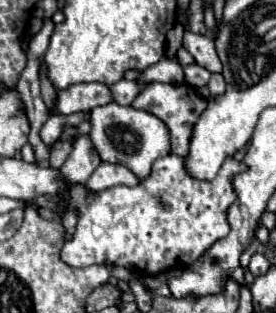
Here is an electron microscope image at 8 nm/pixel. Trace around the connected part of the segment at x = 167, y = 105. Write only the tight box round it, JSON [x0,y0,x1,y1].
[131,83,207,157]

